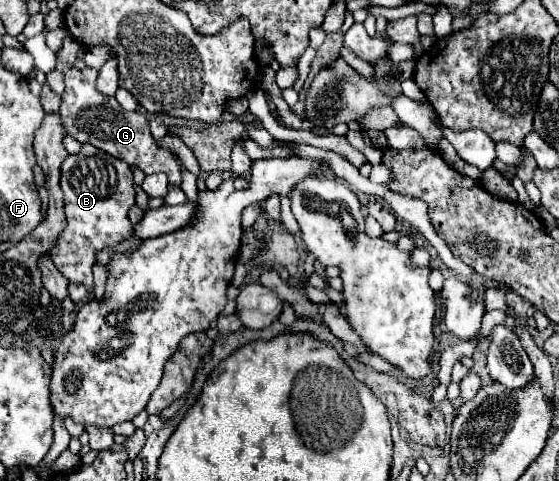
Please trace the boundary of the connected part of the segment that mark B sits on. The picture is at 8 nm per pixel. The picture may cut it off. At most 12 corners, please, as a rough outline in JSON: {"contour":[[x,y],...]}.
{"contour":[[91,143],[61,165],[67,227],[51,249],[91,293],[95,251],[131,235],[125,161]]}

